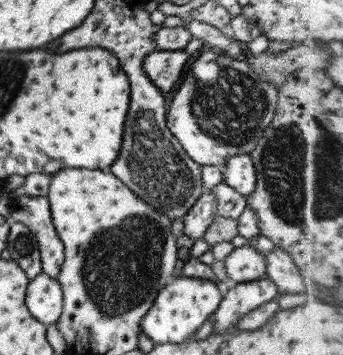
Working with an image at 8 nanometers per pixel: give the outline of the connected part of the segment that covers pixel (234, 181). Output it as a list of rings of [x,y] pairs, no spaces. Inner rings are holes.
[[[246,154],[229,157],[224,164],[222,182],[243,197],[249,196],[255,188],[255,169]]]

